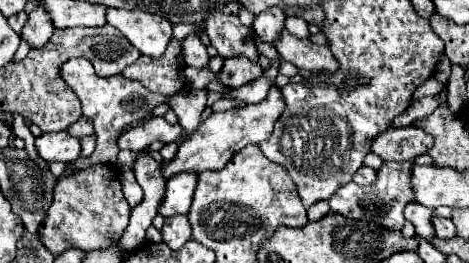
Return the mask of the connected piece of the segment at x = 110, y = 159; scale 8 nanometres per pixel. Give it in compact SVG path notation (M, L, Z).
M84 57L70 59L68 63L64 63L62 79L78 95L78 99L82 103L82 113L94 121L94 133L98 137L96 149L94 149L94 153L90 157L80 157L78 161L70 163L70 165L80 167L80 169L82 167L86 169L86 167L98 165L98 163L116 163L116 155L119 152L118 137L124 131L124 127L144 119L156 105L160 105L160 103L164 103L168 99L168 97L162 97L162 95L150 95L150 91L146 91L146 87L142 87L140 83L134 83L130 79L124 79L122 75L98 77L94 73L92 63L88 59L84 59Z

